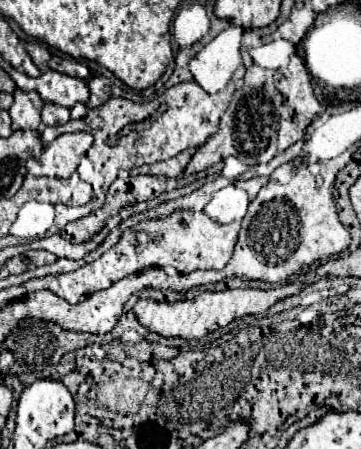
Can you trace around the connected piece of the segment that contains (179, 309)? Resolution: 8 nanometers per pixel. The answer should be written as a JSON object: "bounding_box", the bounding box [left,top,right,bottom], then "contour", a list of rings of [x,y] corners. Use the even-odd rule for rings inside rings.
{"bounding_box":[133,289,265,339],"contour":[[[227,289],[227,291],[201,291],[193,299],[185,301],[153,301],[139,299],[133,307],[141,325],[149,331],[155,331],[163,337],[183,337],[183,339],[201,339],[207,333],[213,333],[219,327],[229,325],[233,319],[243,315],[265,313],[265,291],[263,289]]]}

